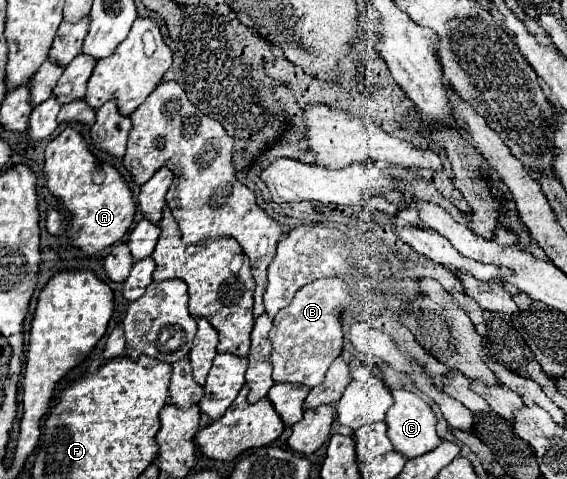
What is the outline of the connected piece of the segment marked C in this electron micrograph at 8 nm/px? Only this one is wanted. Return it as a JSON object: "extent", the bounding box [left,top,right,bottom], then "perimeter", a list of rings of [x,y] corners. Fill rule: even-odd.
{"extent":[385,391,441,459],"perimeter":[[[391,391],[393,393],[393,399],[395,403],[389,407],[387,411],[387,417],[385,417],[385,423],[389,427],[389,439],[393,443],[393,449],[399,451],[401,455],[405,455],[407,459],[413,459],[413,457],[419,457],[431,449],[435,449],[441,439],[435,431],[435,425],[437,425],[437,417],[433,413],[433,409],[415,393],[411,391]]]}

